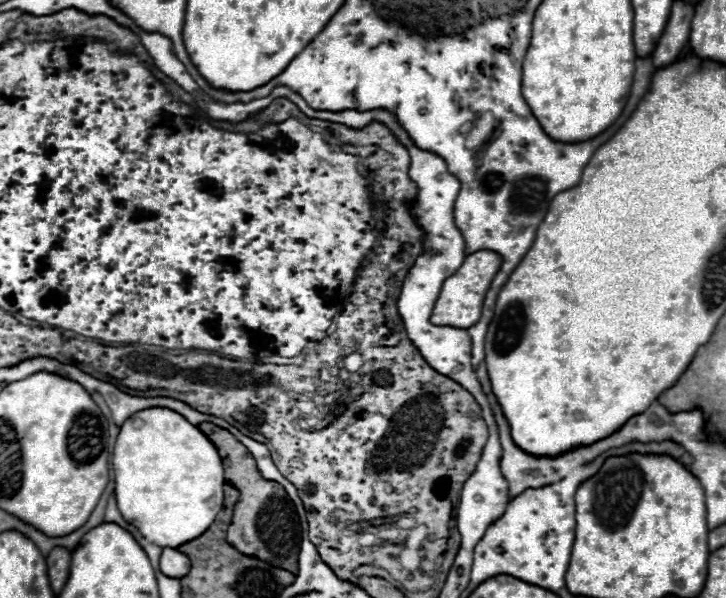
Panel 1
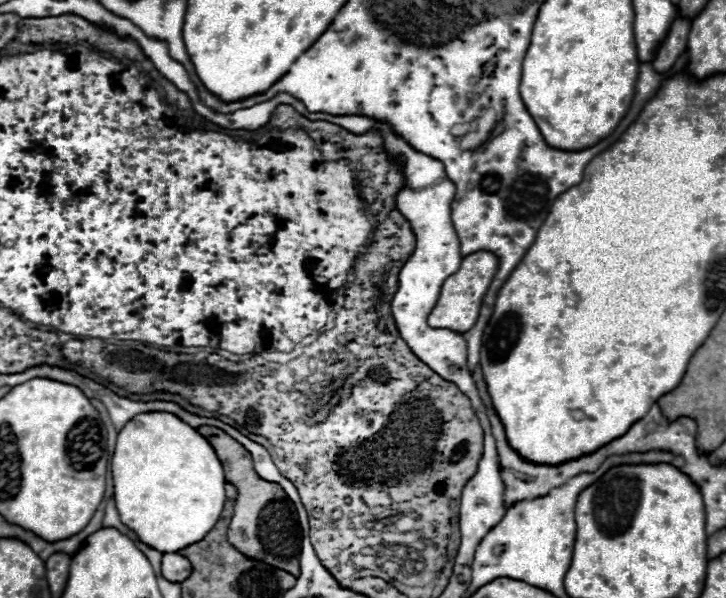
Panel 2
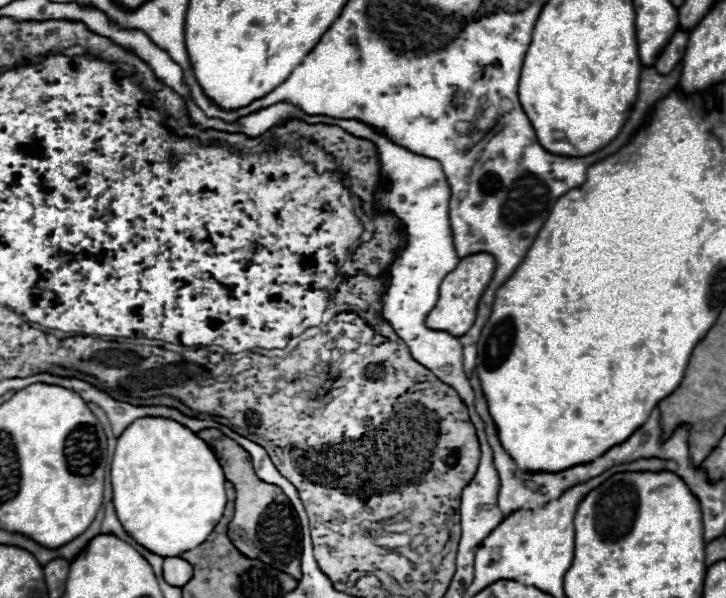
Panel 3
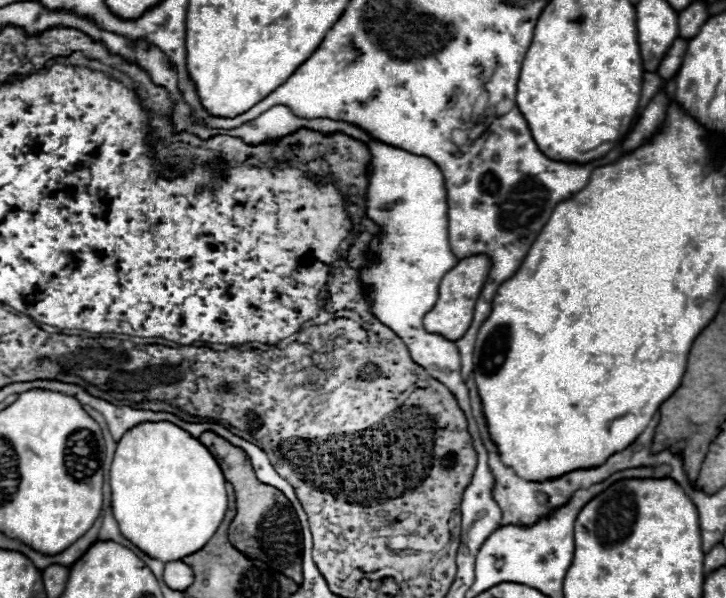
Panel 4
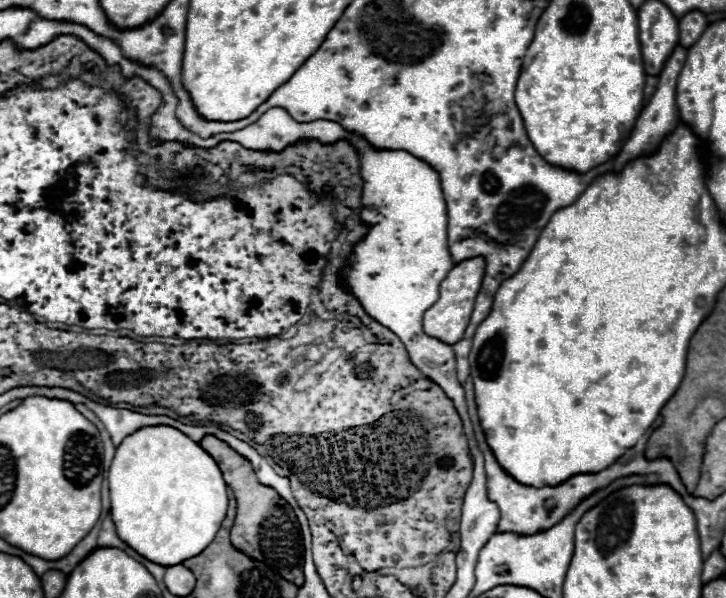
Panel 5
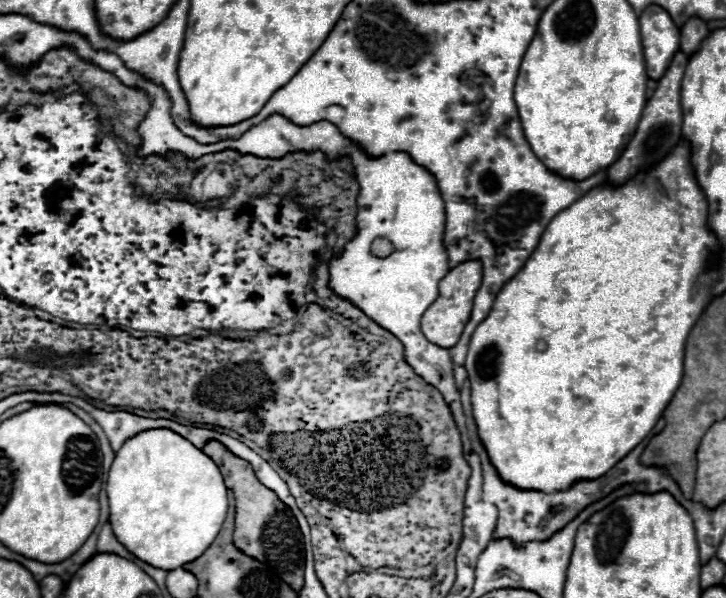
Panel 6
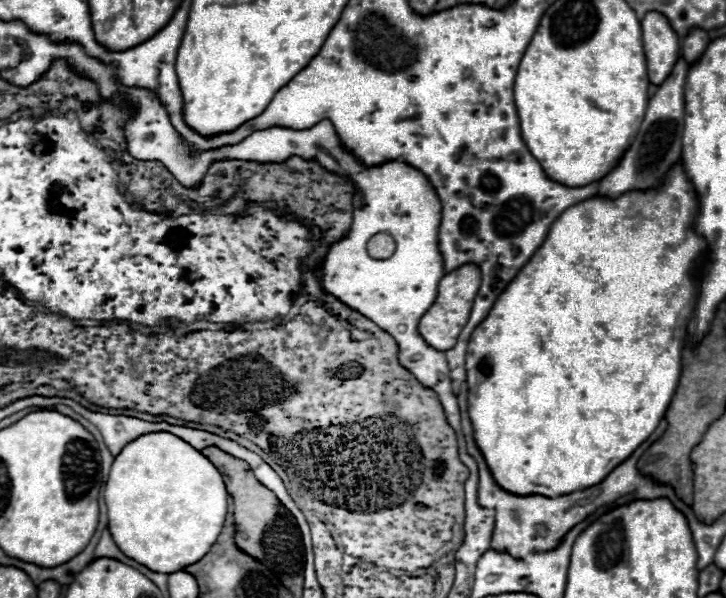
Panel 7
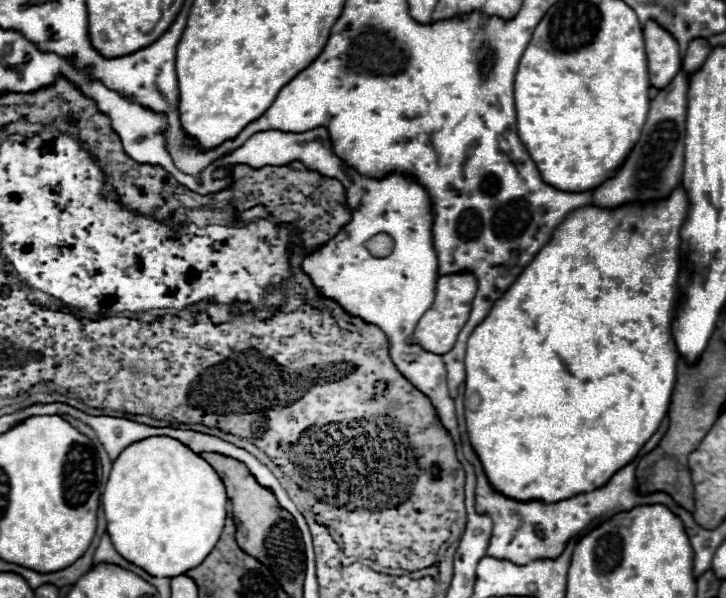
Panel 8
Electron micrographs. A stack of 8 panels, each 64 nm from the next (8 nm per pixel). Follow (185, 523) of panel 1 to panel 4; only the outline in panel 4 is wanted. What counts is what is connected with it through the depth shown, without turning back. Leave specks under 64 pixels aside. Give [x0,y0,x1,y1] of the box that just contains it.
[110,422,228,562]

